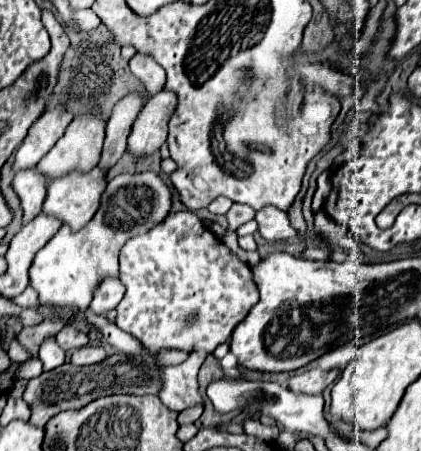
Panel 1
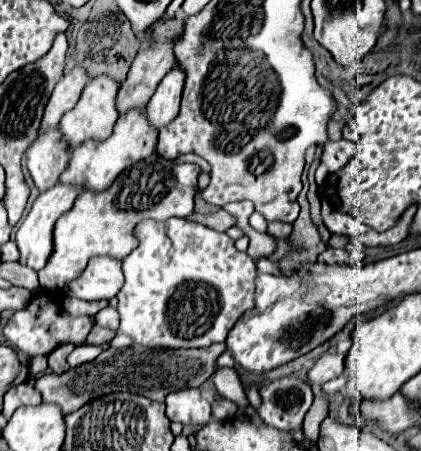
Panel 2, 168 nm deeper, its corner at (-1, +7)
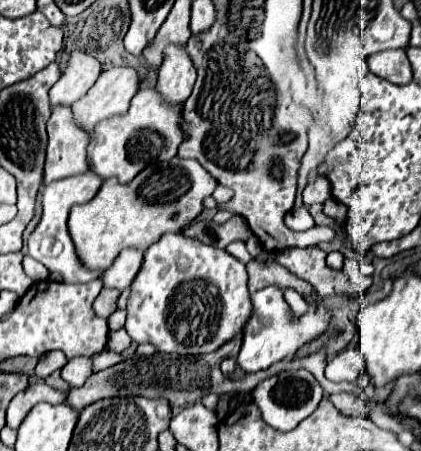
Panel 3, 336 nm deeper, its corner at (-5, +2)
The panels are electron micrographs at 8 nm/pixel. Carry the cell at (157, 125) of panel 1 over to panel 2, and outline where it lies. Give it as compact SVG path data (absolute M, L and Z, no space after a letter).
M175 66L175 68L161 80L157 92L155 92L153 98L149 100L147 110L145 110L145 116L147 116L147 122L149 122L155 130L165 128L165 126L167 126L169 122L173 122L175 116L179 114L183 82L185 82L185 72L183 72L183 68Z

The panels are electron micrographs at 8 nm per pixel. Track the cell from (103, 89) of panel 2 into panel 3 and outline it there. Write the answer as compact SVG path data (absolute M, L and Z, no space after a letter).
M111 67L103 71L97 83L71 105L75 121L79 121L79 125L91 133L99 121L125 113L137 89L139 75L133 67Z

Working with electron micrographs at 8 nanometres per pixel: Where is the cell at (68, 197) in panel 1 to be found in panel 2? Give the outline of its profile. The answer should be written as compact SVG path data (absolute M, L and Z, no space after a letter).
M131 110L123 118L117 120L115 130L107 140L103 140L99 144L95 144L93 140L87 140L87 144L75 148L75 152L71 152L69 166L59 176L59 182L61 184L79 184L83 190L91 190L91 192L103 192L113 184L113 180L125 168L151 156L155 150L155 144L157 144L157 132L147 124L145 112Z

